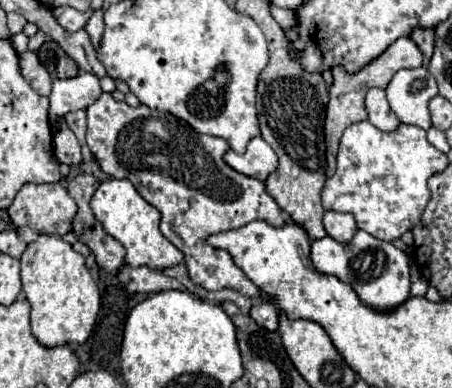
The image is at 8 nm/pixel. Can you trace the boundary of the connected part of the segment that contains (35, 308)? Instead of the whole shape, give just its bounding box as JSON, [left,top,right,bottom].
[20,234,100,348]

